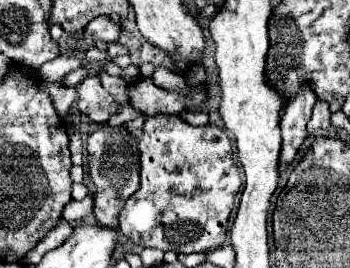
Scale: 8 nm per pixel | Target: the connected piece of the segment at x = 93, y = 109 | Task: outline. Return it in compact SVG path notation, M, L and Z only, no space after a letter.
M89 75L77 85L77 97L79 111L99 125L107 123L119 111L119 103L101 87L97 75Z

